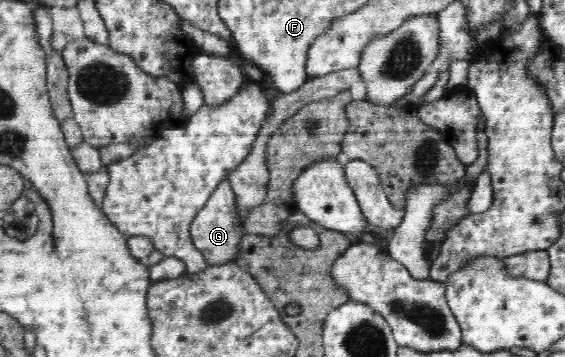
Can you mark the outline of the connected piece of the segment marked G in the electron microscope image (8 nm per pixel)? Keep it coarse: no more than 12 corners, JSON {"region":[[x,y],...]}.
{"region":[[229,175],[189,228],[208,266],[235,262],[247,234]]}

